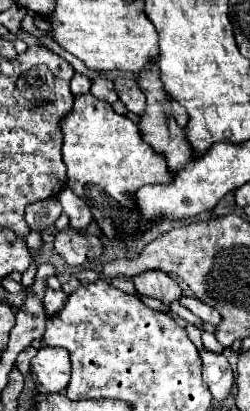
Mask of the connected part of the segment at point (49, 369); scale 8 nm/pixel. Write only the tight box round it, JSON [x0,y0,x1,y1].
[30,347,70,393]

